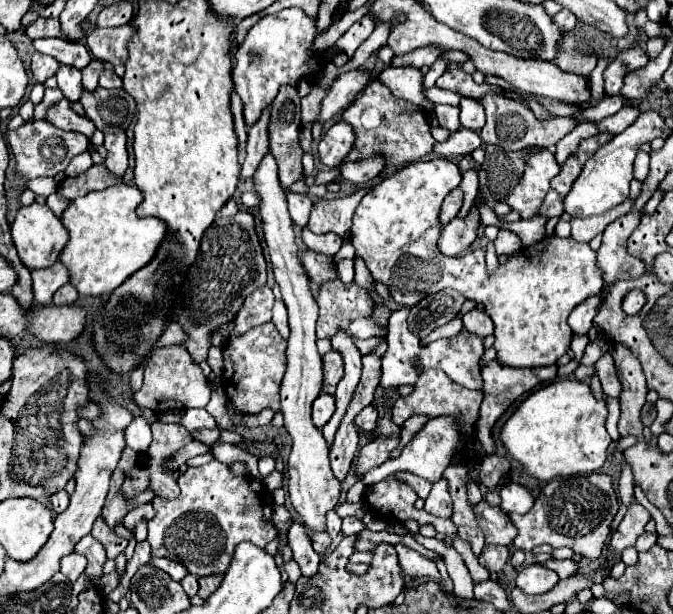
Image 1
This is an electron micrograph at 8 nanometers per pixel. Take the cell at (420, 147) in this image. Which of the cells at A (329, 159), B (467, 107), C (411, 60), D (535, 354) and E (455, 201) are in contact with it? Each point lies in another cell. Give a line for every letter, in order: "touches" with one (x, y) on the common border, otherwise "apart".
A: touches (355, 137)
B: apart
C: apart
D: touches (405, 165)
E: apart

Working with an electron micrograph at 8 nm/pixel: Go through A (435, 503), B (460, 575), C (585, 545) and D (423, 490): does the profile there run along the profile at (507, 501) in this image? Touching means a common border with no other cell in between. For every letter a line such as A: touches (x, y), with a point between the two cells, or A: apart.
A: apart
B: apart
C: touches (527, 510)
D: apart

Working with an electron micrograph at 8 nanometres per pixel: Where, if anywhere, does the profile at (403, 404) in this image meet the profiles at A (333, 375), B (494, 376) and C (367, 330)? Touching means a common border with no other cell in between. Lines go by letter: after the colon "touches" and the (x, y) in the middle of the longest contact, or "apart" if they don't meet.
A: apart
B: touches (479, 408)
C: apart

